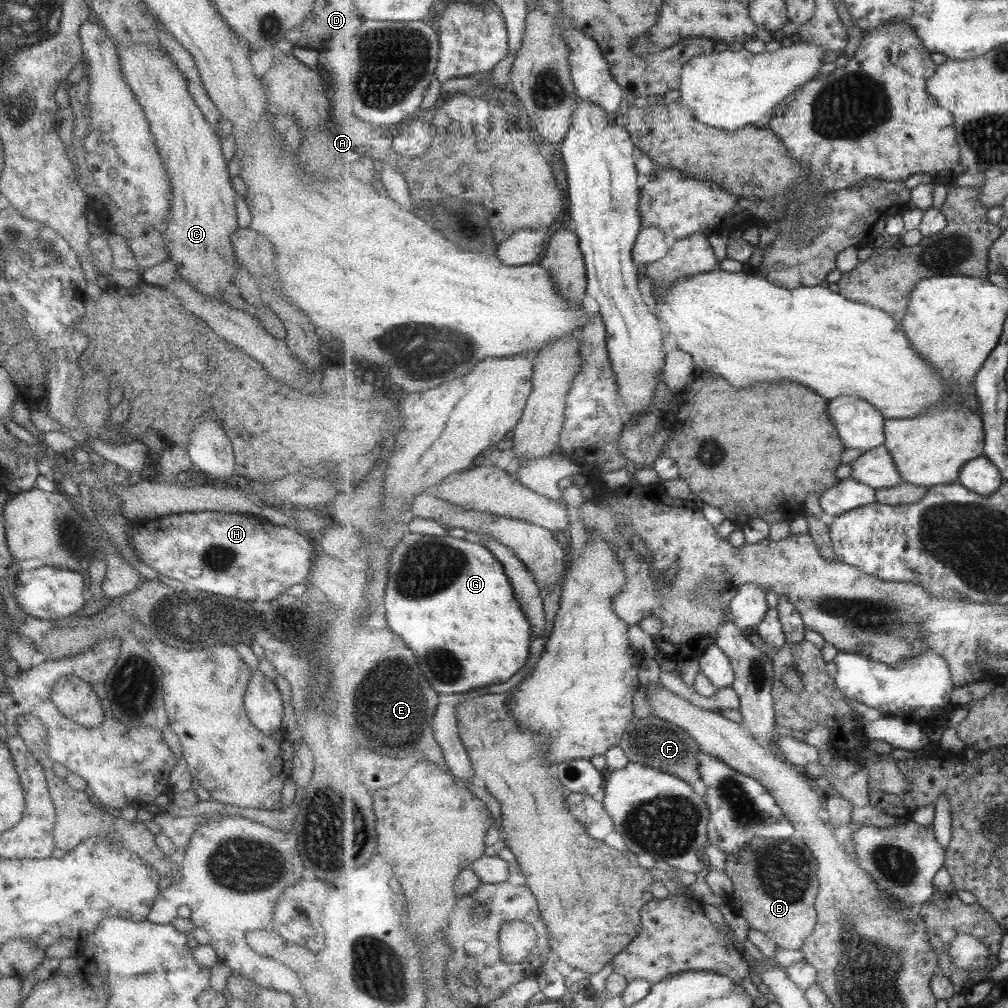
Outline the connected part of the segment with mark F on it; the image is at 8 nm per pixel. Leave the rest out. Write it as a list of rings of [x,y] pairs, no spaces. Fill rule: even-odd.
[[[653,714],[649,718],[633,718],[631,724],[627,726],[624,738],[625,740],[620,746],[631,762],[670,772],[670,774],[689,782],[696,791],[702,792],[704,789],[697,761],[701,748],[697,740],[685,728]]]

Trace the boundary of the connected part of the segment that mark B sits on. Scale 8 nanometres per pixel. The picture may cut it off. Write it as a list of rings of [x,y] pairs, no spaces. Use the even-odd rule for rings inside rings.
[[[796,834],[787,840],[769,840],[769,838],[753,838],[739,854],[727,856],[726,873],[735,885],[734,896],[727,902],[737,914],[742,916],[750,928],[757,929],[767,935],[779,947],[791,950],[802,950],[807,938],[813,934],[817,926],[818,909],[815,898],[819,895],[819,861],[813,855],[810,846],[803,836]]]

